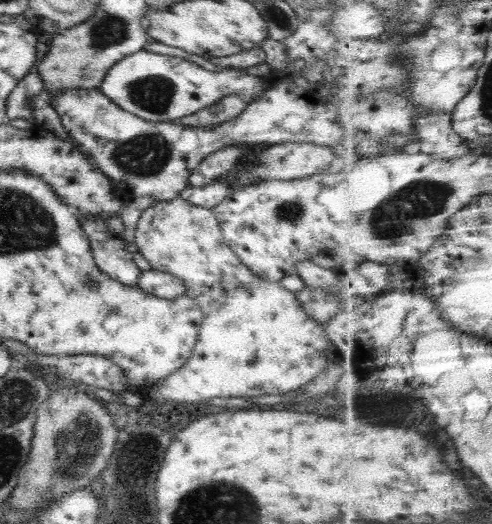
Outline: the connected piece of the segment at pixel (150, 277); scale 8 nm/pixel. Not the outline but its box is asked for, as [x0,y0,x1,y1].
[136,269,187,299]

